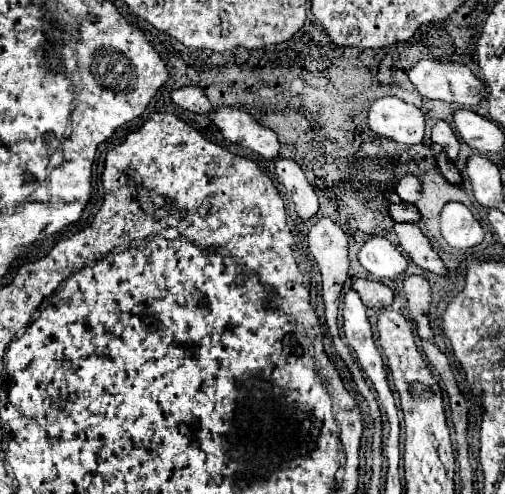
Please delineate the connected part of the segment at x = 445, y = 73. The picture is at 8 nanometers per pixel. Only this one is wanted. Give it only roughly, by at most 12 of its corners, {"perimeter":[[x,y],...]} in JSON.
{"perimeter":[[420,59],[408,77],[426,99],[474,109],[484,83],[460,63]]}

